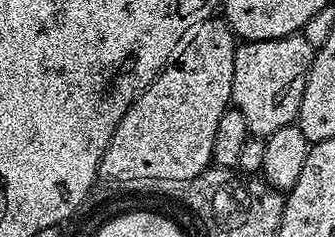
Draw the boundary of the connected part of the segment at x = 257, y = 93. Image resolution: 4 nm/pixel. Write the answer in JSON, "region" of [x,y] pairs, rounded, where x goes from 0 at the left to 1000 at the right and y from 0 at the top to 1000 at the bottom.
{"region":[[[899,139],[794,173],[719,173],[710,186],[690,443],[719,473],[752,574],[797,582],[833,553],[833,536],[884,515],[937,219],[937,190],[916,181]]]}

